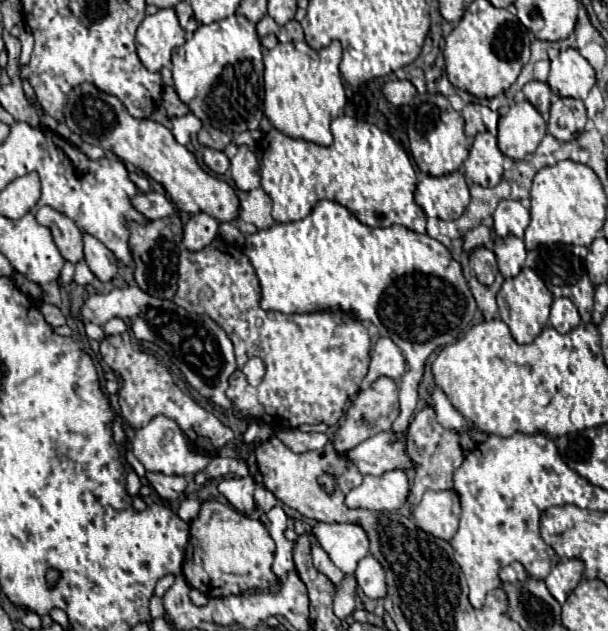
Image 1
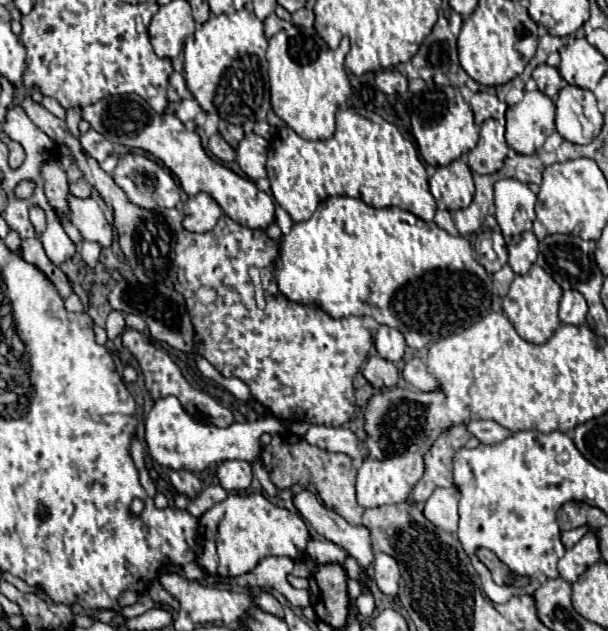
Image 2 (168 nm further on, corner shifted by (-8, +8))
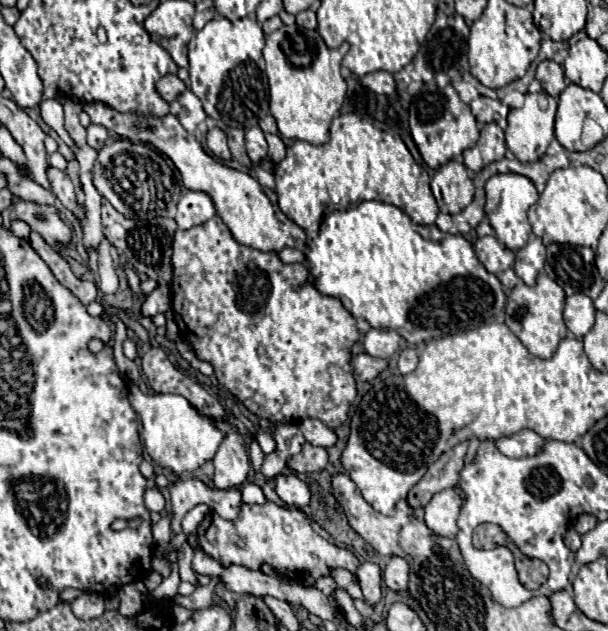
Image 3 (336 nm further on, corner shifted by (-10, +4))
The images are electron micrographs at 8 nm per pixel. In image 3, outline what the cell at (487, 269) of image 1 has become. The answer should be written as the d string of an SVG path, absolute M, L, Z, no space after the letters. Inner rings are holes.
M494 236L478 238L474 244L474 252L484 268L496 276L514 264L514 252L504 248L504 244L500 244Z

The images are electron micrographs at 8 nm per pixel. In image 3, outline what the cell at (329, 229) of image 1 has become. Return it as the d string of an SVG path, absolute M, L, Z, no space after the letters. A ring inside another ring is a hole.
M378 200L362 202L356 208L328 214L318 230L318 236L306 244L306 262L310 272L308 282L312 282L320 294L338 298L354 318L364 318L372 328L396 330L412 346L476 328L496 318L506 304L506 294L500 280L478 262L468 240L464 240L460 234L440 232L436 226L432 236L432 226L416 226L400 208Z

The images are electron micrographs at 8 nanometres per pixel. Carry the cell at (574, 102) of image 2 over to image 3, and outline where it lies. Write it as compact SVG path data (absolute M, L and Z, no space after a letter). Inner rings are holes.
M568 84L564 88L564 92L560 94L560 100L558 100L556 126L554 126L556 140L566 150L576 150L576 152L590 150L582 142L582 128L584 128L586 116L588 116L586 90L576 86L576 84Z

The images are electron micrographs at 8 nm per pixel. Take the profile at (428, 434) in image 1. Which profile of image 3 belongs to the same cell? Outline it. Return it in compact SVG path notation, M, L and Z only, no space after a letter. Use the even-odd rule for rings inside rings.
M462 442L448 452L444 452L434 464L428 466L426 476L414 486L407 497L408 504L413 508L425 507L430 498L446 488L454 488L460 480L458 472L464 466L464 456L468 450L468 442Z

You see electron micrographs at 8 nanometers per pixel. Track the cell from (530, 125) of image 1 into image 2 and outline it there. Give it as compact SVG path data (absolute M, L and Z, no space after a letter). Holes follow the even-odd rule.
M540 90L524 92L522 102L506 110L506 142L518 154L534 154L554 132L554 102Z

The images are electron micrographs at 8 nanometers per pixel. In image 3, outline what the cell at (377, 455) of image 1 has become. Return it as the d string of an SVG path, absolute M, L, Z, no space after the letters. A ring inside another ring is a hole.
M302 420L300 422L300 430L304 434L304 438L312 444L312 446L320 446L320 448L332 448L338 442L338 436L334 430L326 428L320 420Z

